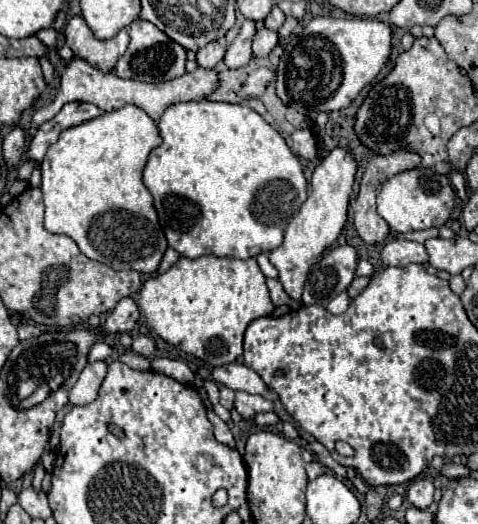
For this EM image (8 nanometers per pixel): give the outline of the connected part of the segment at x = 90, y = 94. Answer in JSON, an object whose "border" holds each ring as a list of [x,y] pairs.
{"border":[[[74,58],[62,72],[62,94],[58,94],[54,100],[52,106],[40,110],[34,114],[32,118],[32,124],[30,124],[30,136],[34,136],[34,132],[38,130],[40,124],[44,124],[46,120],[50,120],[56,112],[60,112],[60,104],[66,102],[92,102],[96,104],[98,108],[102,108],[104,112],[114,112],[118,110],[120,106],[124,104],[134,104],[138,108],[142,108],[154,122],[160,120],[162,112],[166,106],[170,104],[176,104],[176,102],[190,102],[190,100],[204,100],[208,98],[216,88],[220,86],[220,78],[218,78],[218,72],[214,68],[196,68],[194,72],[186,72],[184,76],[178,76],[174,80],[166,80],[166,82],[160,82],[160,84],[148,84],[148,82],[140,82],[140,80],[124,80],[124,78],[118,78],[114,72],[102,72],[98,68],[94,68],[92,64],[88,64],[86,60],[82,58]]]}

